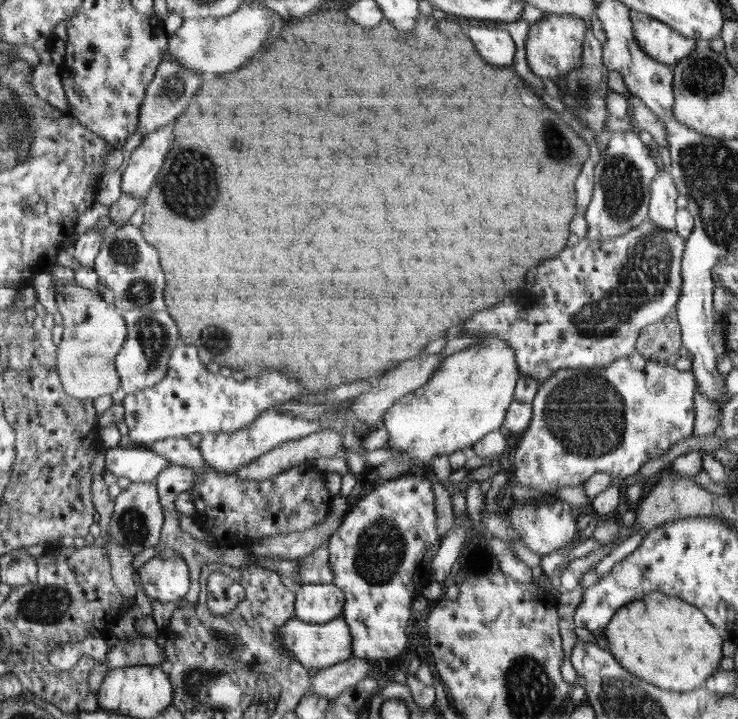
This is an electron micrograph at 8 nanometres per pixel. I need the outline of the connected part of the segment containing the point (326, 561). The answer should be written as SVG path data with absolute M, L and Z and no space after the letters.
M327 545L315 549L309 556L299 559L300 584L333 583L334 572L330 565L330 552Z

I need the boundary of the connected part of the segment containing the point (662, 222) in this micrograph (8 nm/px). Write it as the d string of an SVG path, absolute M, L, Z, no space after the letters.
M665 169L656 170L655 182L651 183L651 187L649 219L663 230L674 231L674 216L677 212L675 199L678 196L678 190L670 174Z

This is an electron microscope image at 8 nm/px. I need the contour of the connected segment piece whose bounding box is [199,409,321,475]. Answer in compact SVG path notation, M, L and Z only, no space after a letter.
M269 409L248 427L240 428L232 433L219 432L203 435L199 447L203 460L209 467L219 473L236 475L239 472L239 468L243 468L247 464L253 464L252 462L256 461L256 458L262 457L266 452L279 446L279 444L319 432L320 430L319 419L307 421L300 417L276 413L274 409Z

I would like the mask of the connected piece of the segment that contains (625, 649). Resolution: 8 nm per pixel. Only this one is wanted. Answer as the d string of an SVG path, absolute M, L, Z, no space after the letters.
M652 592L618 610L604 629L615 659L632 675L672 692L705 684L721 660L721 638L706 615L680 598Z

